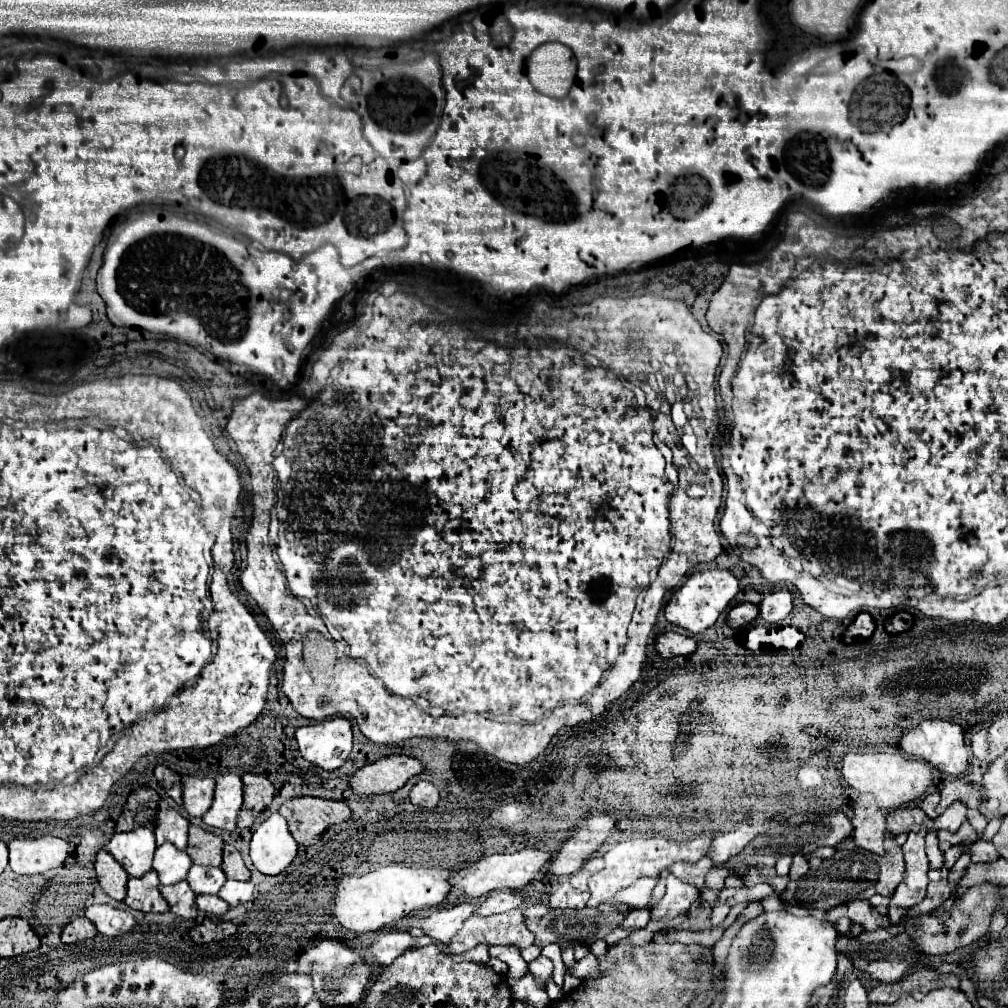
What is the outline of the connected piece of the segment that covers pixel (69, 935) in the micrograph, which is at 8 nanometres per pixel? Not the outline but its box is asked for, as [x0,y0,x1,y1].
[62,918,96,944]

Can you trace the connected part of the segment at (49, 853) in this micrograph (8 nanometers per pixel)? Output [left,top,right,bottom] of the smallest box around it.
[8,836,68,874]

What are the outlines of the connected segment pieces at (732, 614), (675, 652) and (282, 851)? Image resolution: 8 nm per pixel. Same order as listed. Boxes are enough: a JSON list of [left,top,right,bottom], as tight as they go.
[[726,602,760,628],[656,632,698,658],[250,812,298,874]]

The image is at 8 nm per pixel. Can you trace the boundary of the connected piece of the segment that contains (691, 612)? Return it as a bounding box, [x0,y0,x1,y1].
[664,568,740,634]

